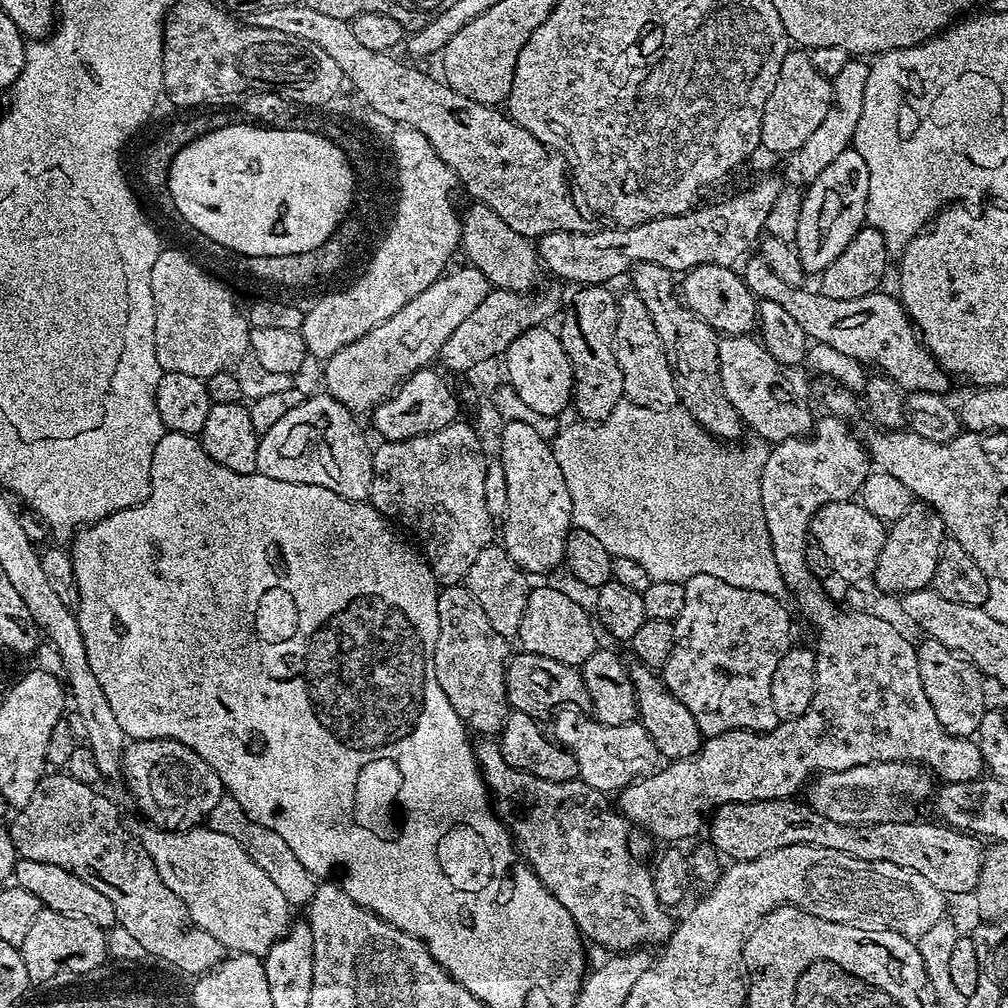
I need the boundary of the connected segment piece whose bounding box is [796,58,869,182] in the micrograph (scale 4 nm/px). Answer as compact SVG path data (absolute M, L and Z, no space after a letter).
M858 58L849 59L842 71L832 77L832 92L830 109L822 123L816 130L806 138L806 142L796 153L798 159L798 170L806 182L816 180L818 174L822 174L843 150L851 147L853 136L856 133L858 119L862 116L862 99L865 98L866 81L869 77L868 64L860 62Z

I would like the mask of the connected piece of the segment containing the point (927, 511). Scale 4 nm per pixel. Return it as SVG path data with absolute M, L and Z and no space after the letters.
M913 502L910 510L906 510L906 514L902 514L902 518L895 520L888 528L882 554L878 554L878 566L871 574L875 587L889 594L903 594L929 587L945 539L946 529L940 515L928 504Z

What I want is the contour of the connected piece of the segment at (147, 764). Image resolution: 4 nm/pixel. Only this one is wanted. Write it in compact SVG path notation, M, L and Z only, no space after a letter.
M133 740L124 751L122 780L128 783L128 792L136 808L145 816L149 825L162 828L165 832L187 832L190 828L203 825L210 810L226 795L224 783L210 770L190 746L182 746L177 740Z

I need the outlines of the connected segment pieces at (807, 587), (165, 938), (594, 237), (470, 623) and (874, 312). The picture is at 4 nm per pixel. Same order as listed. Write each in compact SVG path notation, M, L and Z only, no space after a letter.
M824 414L824 417L815 421L811 433L807 436L795 436L789 440L782 440L771 445L768 457L766 458L766 466L762 466L762 478L760 479L760 489L762 490L762 510L766 514L766 530L770 534L770 542L774 550L774 562L778 562L778 570L784 579L784 587L789 593L793 592L796 595L796 604L800 607L800 612L816 627L816 644L814 643L814 651L816 653L816 693L814 694L814 702L810 702L810 706L806 710L804 716L799 716L793 720L786 720L777 723L773 732L747 732L747 730L730 730L726 734L718 734L717 736L709 736L703 741L702 747L695 756L686 760L673 760L665 763L663 767L652 773L650 776L645 776L643 780L638 780L631 784L628 788L621 788L618 793L618 811L629 825L640 828L645 828L652 836L657 836L660 840L670 840L666 842L682 842L678 840L688 840L691 836L696 836L700 832L700 827L705 827L706 818L711 817L720 806L726 806L727 803L752 803L759 800L787 800L797 795L796 791L803 789L809 783L810 778L817 774L825 772L845 772L856 766L863 764L877 764L878 762L907 762L910 764L918 764L925 769L930 770L933 777L939 778L941 781L953 784L954 782L970 782L971 780L981 779L982 773L985 771L984 759L978 750L975 739L967 736L955 736L950 734L943 726L942 722L938 722L938 718L934 715L934 706L930 706L930 698L926 698L926 690L922 690L922 678L918 670L918 658L916 657L916 644L913 643L907 635L894 630L894 626L890 626L888 622L884 622L882 618L875 617L874 614L866 613L861 610L849 610L847 607L835 604L828 597L828 592L825 585L814 574L810 574L809 567L806 566L806 546L810 542L810 529L812 526L812 516L822 506L826 506L830 502L842 502L843 500L853 499L859 493L860 488L866 482L870 471L870 457L863 439L852 433L852 428L847 419Z
M56 770L51 774L41 776L38 786L34 789L34 794L30 798L30 802L26 802L26 806L22 806L11 817L8 825L8 833L16 847L16 855L22 860L33 860L34 862L50 862L50 866L62 866L62 870L70 870L70 874L78 874L78 878L82 878L82 882L90 882L90 886L94 886L101 894L106 894L106 898L110 898L110 902L114 905L114 914L116 915L117 925L125 927L128 933L131 933L135 940L142 946L149 957L157 956L160 960L165 960L168 964L173 964L180 972L189 972L192 978L199 978L204 973L216 967L221 960L225 959L226 950L222 946L222 942L218 942L218 938L214 938L210 934L206 934L206 930L196 927L192 923L190 914L186 910L186 906L178 898L178 894L174 894L174 890L170 890L170 886L166 886L162 882L162 878L158 878L158 870L154 866L154 862L150 858L150 854L146 854L146 850L140 845L139 839L135 835L128 833L126 825L120 821L120 812L91 784L83 784L74 778L70 778L63 771Z
M768 176L734 193L729 200L720 200L709 208L700 206L681 216L659 216L657 220L645 220L633 228L612 226L610 230L587 233L556 231L539 237L538 255L547 271L580 286L611 283L615 276L624 271L625 275L636 265L646 262L666 266L673 274L690 272L698 266L731 268L739 265L765 235L766 218L781 187L782 181L778 177Z
M463 583L450 584L440 588L438 594L438 642L434 646L434 674L438 678L438 686L442 686L442 694L450 698L450 706L458 714L458 718L473 733L484 738L495 737L504 729L504 723L510 711L506 694L506 670L510 659L508 652L509 637L498 634L494 626L486 618L482 606L474 599L474 594L465 588Z
M758 254L749 255L743 261L742 275L757 301L765 300L783 306L815 343L832 346L834 350L854 358L869 369L879 370L905 393L947 393L949 373L940 367L939 362L925 348L916 325L893 293L891 296L885 290L877 290L862 298L826 298L818 290L808 292L807 287L790 286L790 282L778 278L769 263Z

